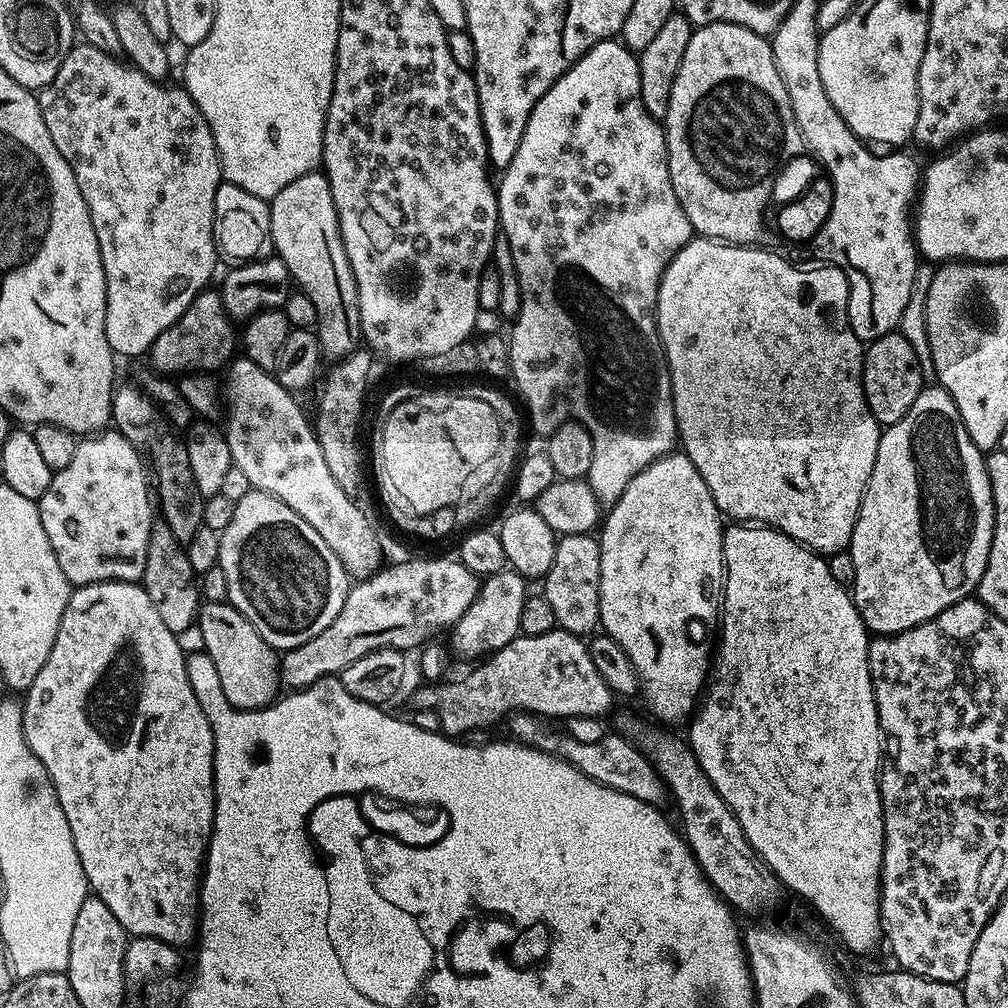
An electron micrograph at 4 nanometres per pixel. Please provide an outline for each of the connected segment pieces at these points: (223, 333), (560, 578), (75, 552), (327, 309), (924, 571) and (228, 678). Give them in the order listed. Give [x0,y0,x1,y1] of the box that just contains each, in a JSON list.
[[150,290,238,374],[542,534,600,638],[38,431,154,586],[270,170,362,354],[850,386,996,636],[198,602,277,710]]

